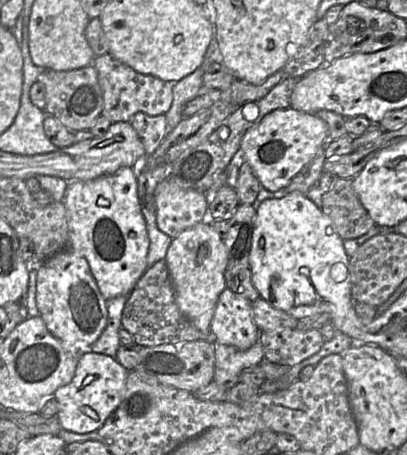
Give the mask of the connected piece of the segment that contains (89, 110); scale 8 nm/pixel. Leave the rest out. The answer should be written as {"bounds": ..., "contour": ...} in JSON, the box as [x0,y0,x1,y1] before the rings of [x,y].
{"bounds":[37,63,103,132],"contour":[[[93,63],[69,71],[44,70],[38,75],[37,82],[45,87],[45,114],[57,118],[73,132],[90,130],[103,112],[103,94]]]}

